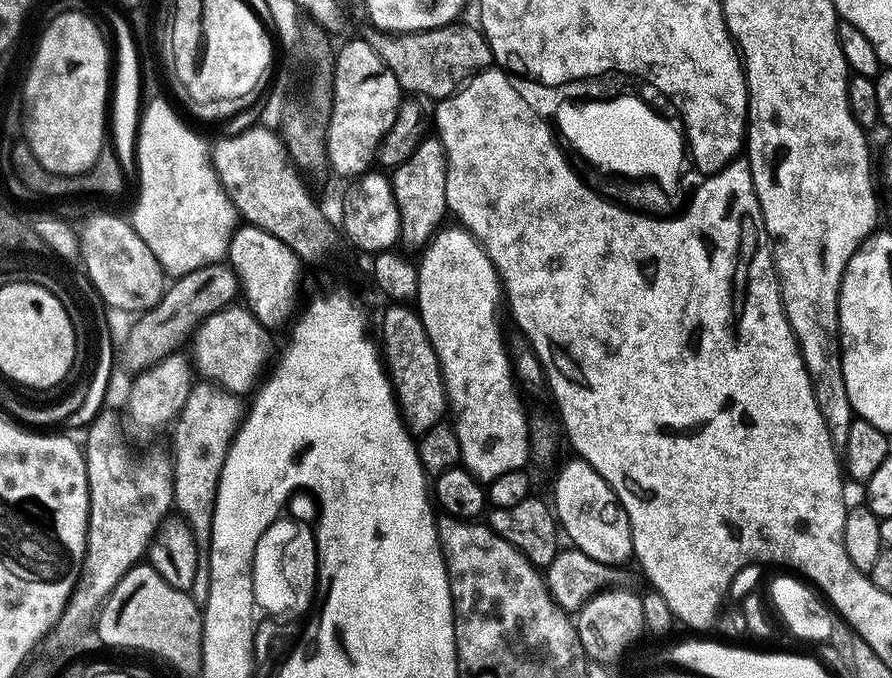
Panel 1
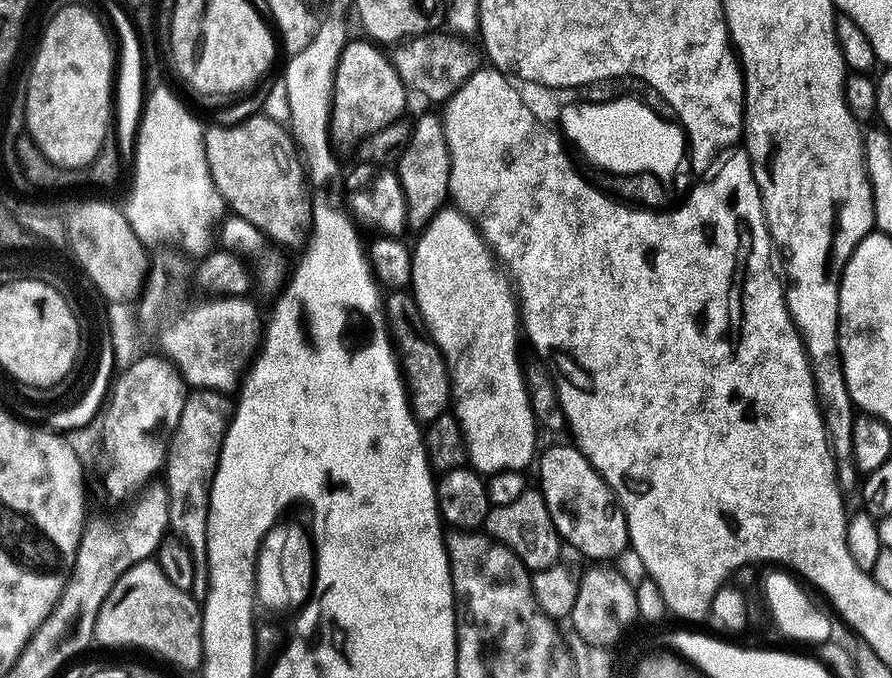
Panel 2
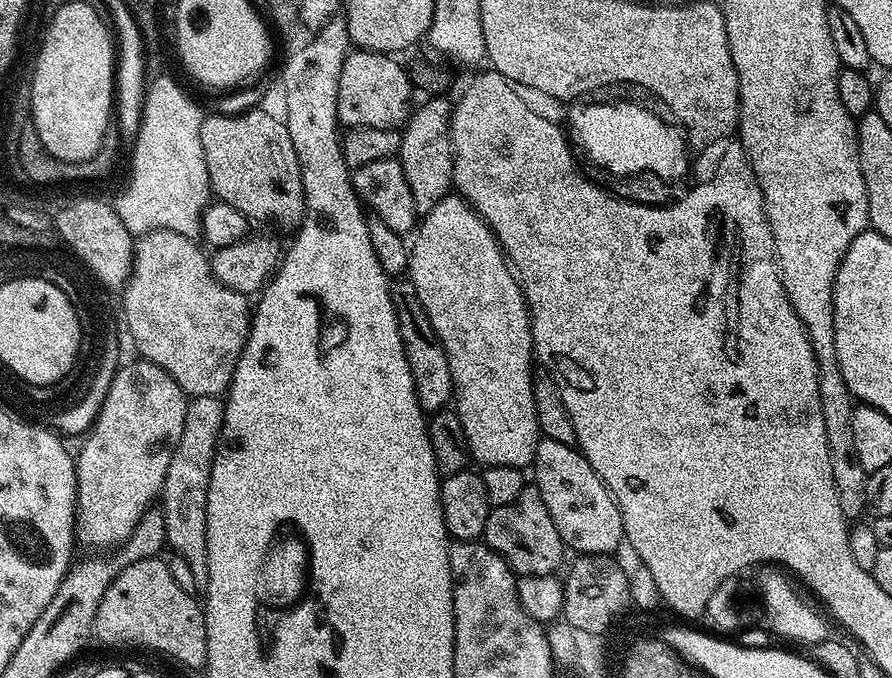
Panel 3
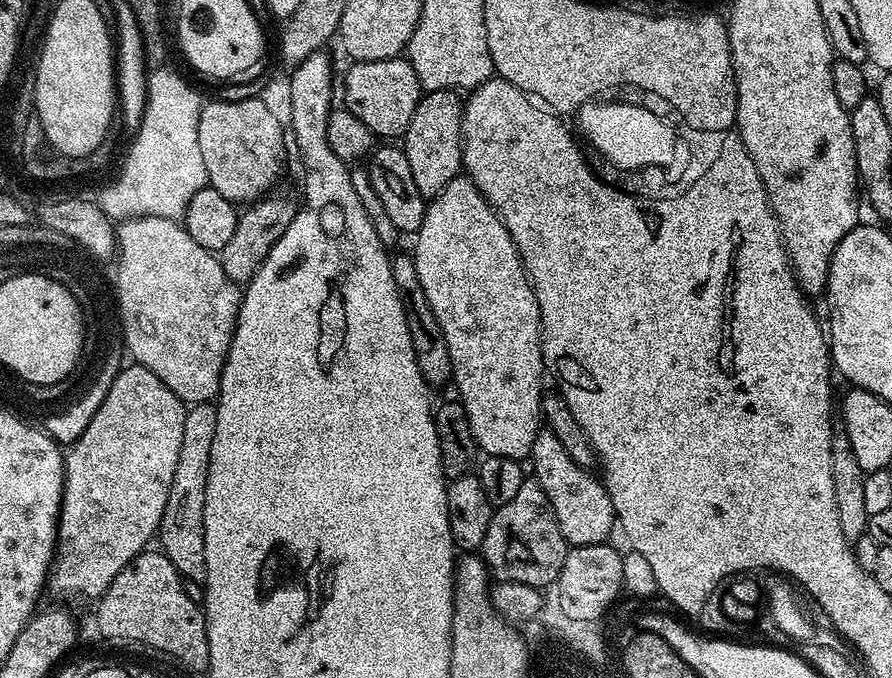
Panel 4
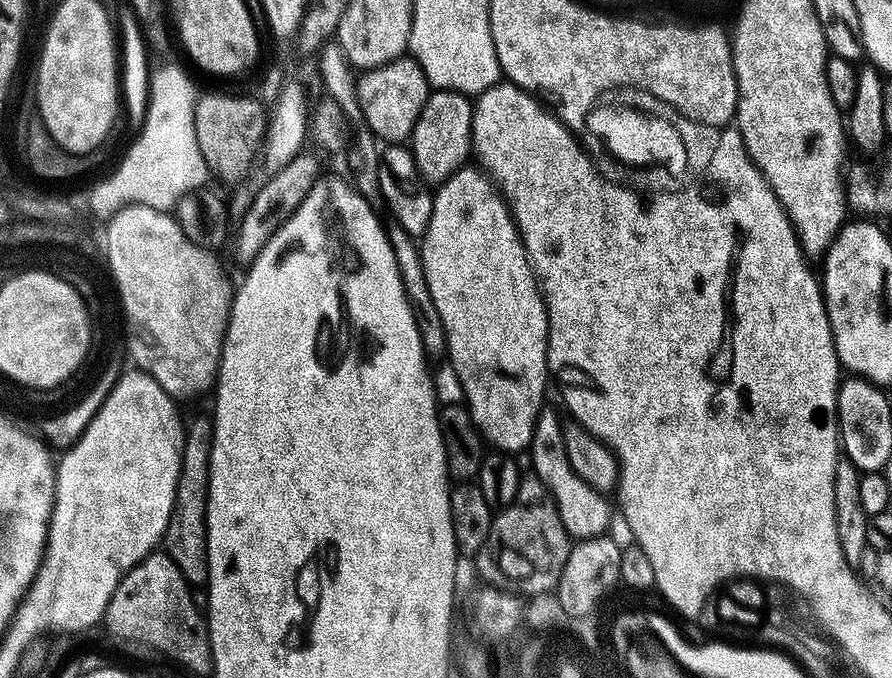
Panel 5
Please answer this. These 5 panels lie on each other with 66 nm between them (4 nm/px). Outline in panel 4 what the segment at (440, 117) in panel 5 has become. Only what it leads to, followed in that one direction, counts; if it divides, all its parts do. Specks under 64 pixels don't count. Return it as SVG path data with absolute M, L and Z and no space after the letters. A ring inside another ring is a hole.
M450 88L424 92L414 110L414 118L410 118L410 126L404 131L402 147L406 154L406 162L410 162L410 175L414 178L414 183L418 186L420 193L426 198L442 194L442 190L446 190L446 186L450 186L450 182L454 177L461 175L464 167L462 125L465 101L462 96L460 100L460 96L459 91Z

